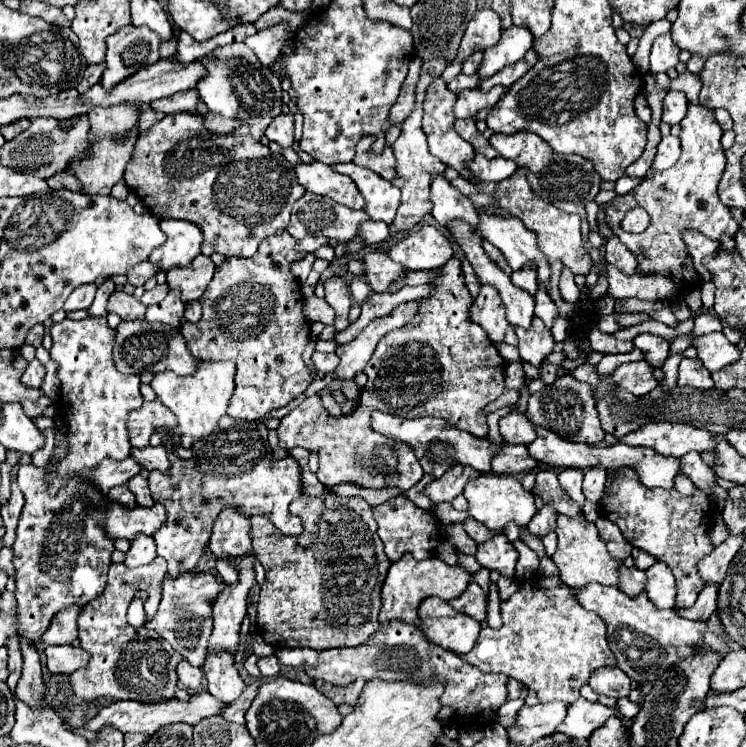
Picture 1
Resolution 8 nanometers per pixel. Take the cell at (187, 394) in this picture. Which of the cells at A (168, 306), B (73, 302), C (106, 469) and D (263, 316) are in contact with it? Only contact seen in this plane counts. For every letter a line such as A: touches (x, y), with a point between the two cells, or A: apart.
A: apart
B: apart
C: apart
D: touches (234, 376)

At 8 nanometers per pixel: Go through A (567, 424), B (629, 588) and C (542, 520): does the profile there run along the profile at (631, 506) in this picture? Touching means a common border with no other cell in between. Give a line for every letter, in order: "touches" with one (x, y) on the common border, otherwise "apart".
A: apart
B: apart
C: apart

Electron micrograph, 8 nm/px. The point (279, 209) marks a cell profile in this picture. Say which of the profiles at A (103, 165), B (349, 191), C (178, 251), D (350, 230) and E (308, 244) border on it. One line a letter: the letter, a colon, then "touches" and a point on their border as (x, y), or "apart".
A: touches (131, 155)
B: touches (298, 180)
C: touches (191, 222)
D: touches (292, 208)
E: apart

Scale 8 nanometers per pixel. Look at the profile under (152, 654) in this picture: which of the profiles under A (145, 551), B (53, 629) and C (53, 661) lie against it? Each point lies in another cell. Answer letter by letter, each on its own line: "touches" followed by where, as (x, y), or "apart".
A: touches (141, 565)
B: touches (77, 621)
C: touches (86, 664)

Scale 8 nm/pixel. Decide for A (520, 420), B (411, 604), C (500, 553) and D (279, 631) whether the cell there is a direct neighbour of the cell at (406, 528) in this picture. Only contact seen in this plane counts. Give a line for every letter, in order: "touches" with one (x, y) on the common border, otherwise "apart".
A: apart
B: touches (413, 557)
C: apart
D: touches (379, 536)

